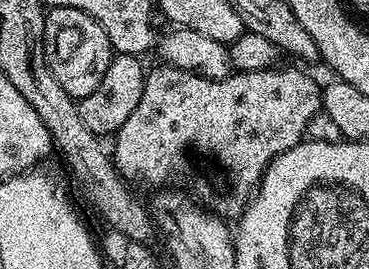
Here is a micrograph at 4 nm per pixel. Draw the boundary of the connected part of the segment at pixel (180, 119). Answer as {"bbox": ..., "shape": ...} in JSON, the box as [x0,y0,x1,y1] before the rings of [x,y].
{"bbox":[113,66,323,218],"shape":[[[170,66],[158,67],[155,69],[152,67],[148,71],[145,90],[141,94],[141,102],[137,102],[137,106],[134,108],[133,114],[129,114],[129,119],[125,122],[125,126],[121,126],[121,130],[116,132],[113,137],[113,143],[115,143],[115,148],[113,147],[115,168],[119,171],[119,175],[132,185],[159,184],[155,186],[167,186],[170,185],[167,184],[170,180],[184,180],[187,183],[185,185],[186,191],[207,211],[224,218],[238,218],[242,216],[243,211],[247,209],[247,204],[251,201],[251,197],[255,194],[255,189],[259,186],[259,180],[262,179],[263,172],[271,164],[271,160],[275,156],[281,155],[285,150],[297,146],[300,140],[304,139],[306,132],[303,131],[310,126],[311,119],[315,115],[317,117],[320,115],[323,107],[321,84],[318,84],[313,77],[306,76],[303,72],[298,72],[295,68],[283,68],[284,66],[266,68],[256,72],[236,71],[223,80],[207,80],[198,72],[186,72],[180,68],[172,68]]]}

